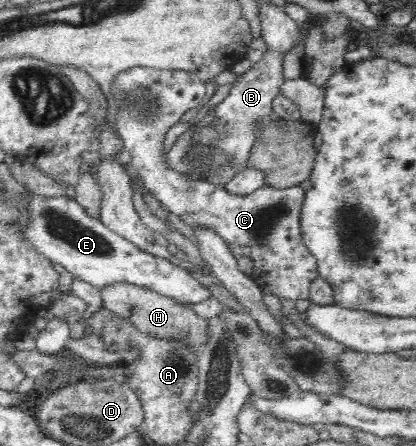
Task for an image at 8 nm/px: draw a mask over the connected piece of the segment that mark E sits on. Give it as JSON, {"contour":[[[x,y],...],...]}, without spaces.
{"contour":[[[32,192],[32,219],[30,227],[26,231],[28,240],[50,258],[54,263],[59,263],[65,269],[73,273],[73,277],[78,277],[99,290],[108,288],[108,285],[128,284],[137,285],[138,288],[149,289],[150,292],[157,293],[161,296],[171,297],[174,301],[186,305],[190,303],[192,307],[213,297],[209,288],[206,288],[198,279],[194,279],[190,274],[187,265],[177,262],[173,258],[156,257],[151,253],[136,247],[127,239],[124,239],[116,232],[110,231],[101,220],[93,220],[86,215],[84,208],[74,199],[67,197],[42,197]]]}

